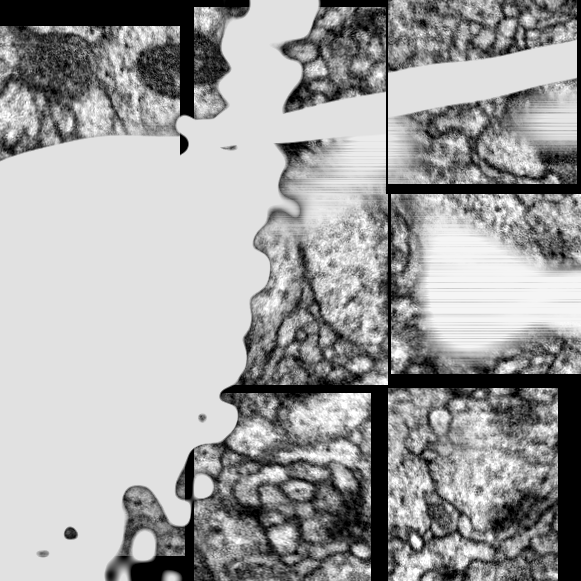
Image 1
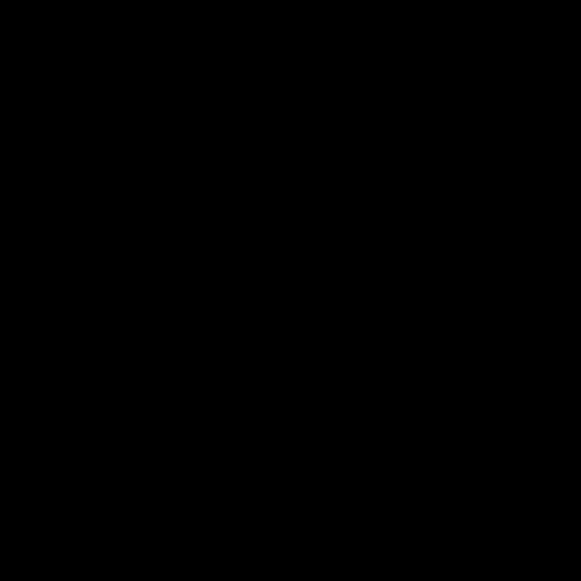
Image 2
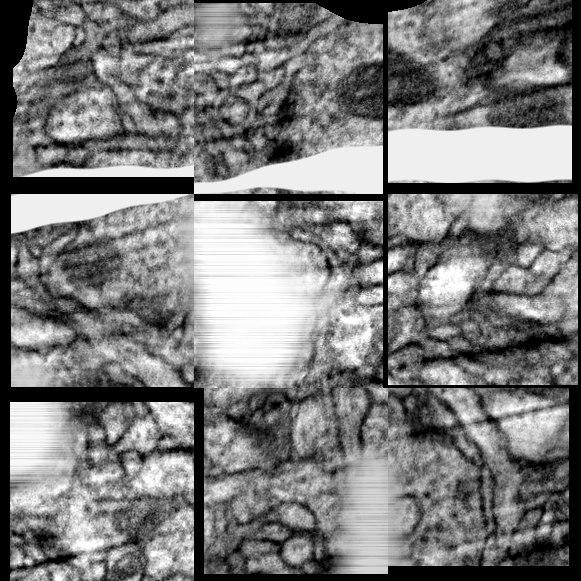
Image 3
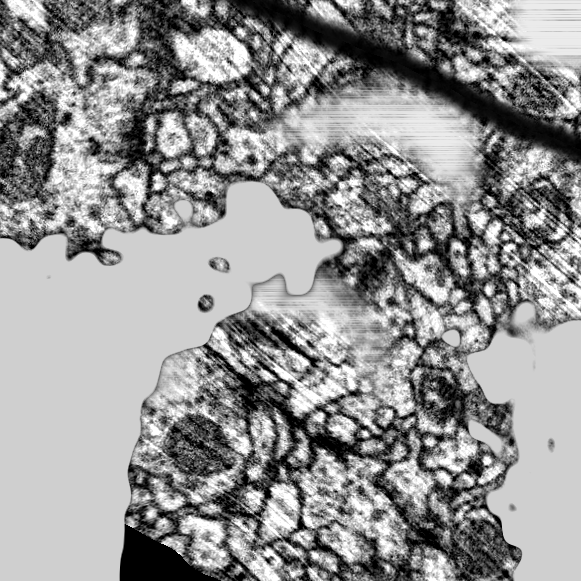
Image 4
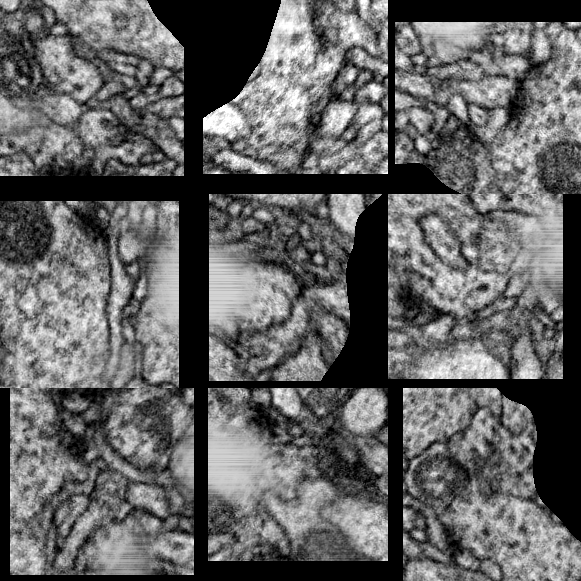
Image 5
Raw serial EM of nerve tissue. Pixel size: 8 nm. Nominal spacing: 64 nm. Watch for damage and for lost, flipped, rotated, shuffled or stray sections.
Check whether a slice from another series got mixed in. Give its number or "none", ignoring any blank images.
none

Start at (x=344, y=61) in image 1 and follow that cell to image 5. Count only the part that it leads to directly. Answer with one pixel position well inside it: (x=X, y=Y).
(x=466, y=69)

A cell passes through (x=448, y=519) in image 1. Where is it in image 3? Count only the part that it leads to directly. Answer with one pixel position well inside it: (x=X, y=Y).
(x=124, y=566)

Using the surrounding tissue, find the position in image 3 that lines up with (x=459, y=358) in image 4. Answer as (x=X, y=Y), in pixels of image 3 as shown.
(x=176, y=541)

